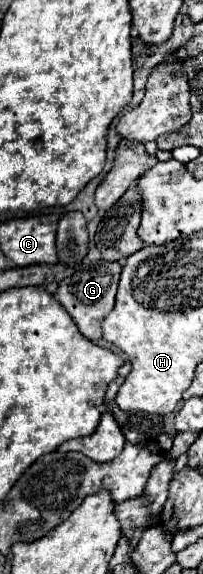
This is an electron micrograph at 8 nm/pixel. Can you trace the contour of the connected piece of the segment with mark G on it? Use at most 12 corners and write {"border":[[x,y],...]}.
{"border":[[101,259],[55,293],[91,341],[115,305],[121,265]]}

